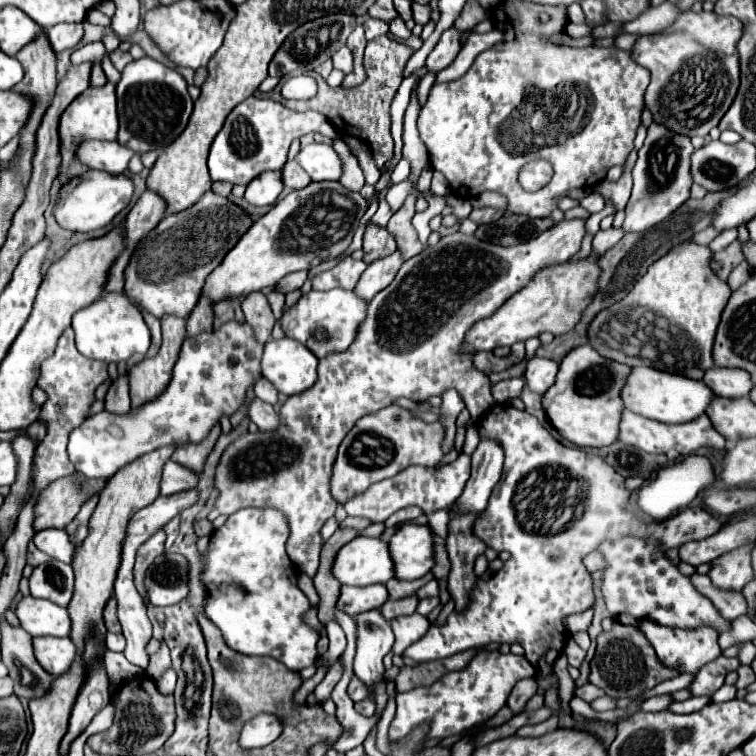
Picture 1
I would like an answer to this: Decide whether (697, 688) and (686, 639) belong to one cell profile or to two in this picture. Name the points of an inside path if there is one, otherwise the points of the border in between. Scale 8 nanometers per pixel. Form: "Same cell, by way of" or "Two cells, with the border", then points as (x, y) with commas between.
Two cells, with the border (694, 675), (697, 674), (697, 672), (703, 666), (705, 666), (705, 664), (708, 664), (709, 662), (716, 660), (720, 655), (722, 655)

